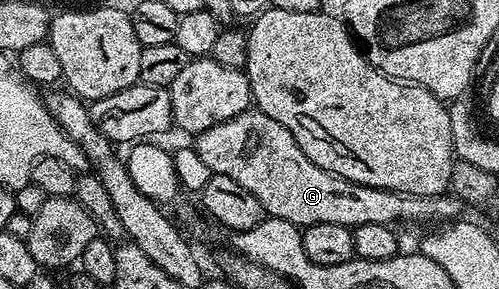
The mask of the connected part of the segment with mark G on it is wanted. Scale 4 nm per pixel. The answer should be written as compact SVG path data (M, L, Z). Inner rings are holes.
M249 110L210 126L210 130L195 137L194 147L199 158L213 174L234 178L238 186L250 190L254 198L264 207L265 213L273 220L285 220L301 229L318 222L334 222L349 229L366 222L378 222L396 226L399 220L424 222L444 220L452 222L465 210L466 204L453 194L442 196L403 196L401 192L387 192L350 182L333 172L322 170L294 142L294 134L274 122L265 112Z

